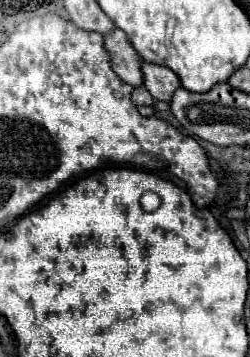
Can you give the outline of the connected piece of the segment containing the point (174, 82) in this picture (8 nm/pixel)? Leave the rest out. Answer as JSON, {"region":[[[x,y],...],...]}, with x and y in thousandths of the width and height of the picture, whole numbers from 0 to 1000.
{"region":[[[568,179],[568,207],[576,207],[576,241],[584,252],[648,286],[680,286],[696,258],[720,246],[720,218],[664,185],[624,185],[624,179]]]}

